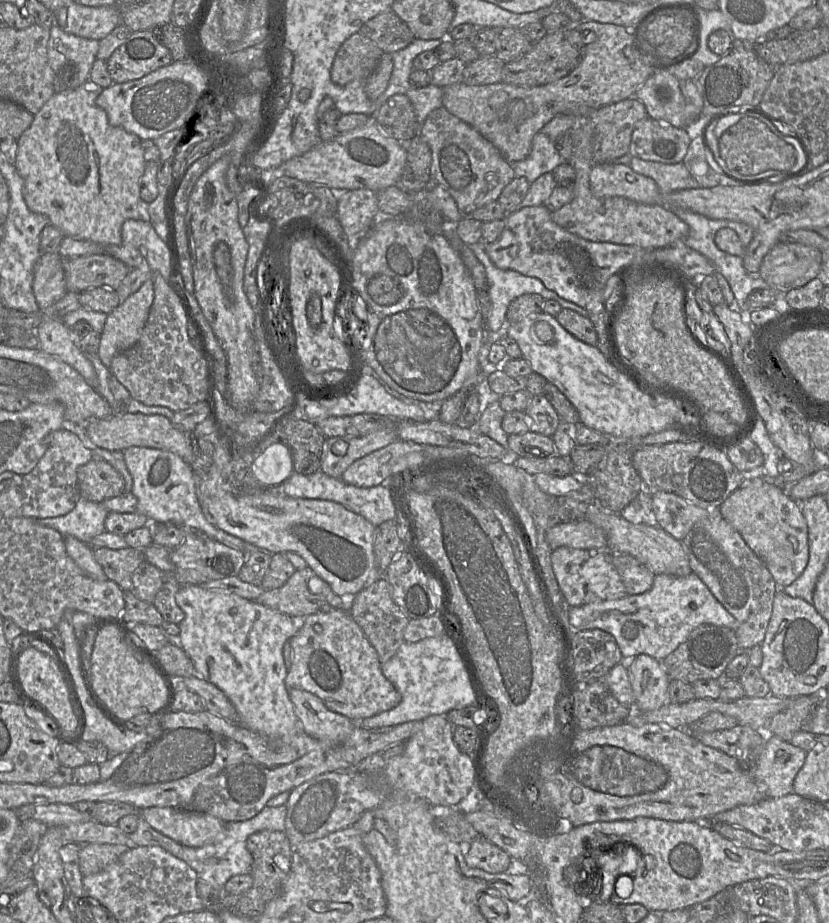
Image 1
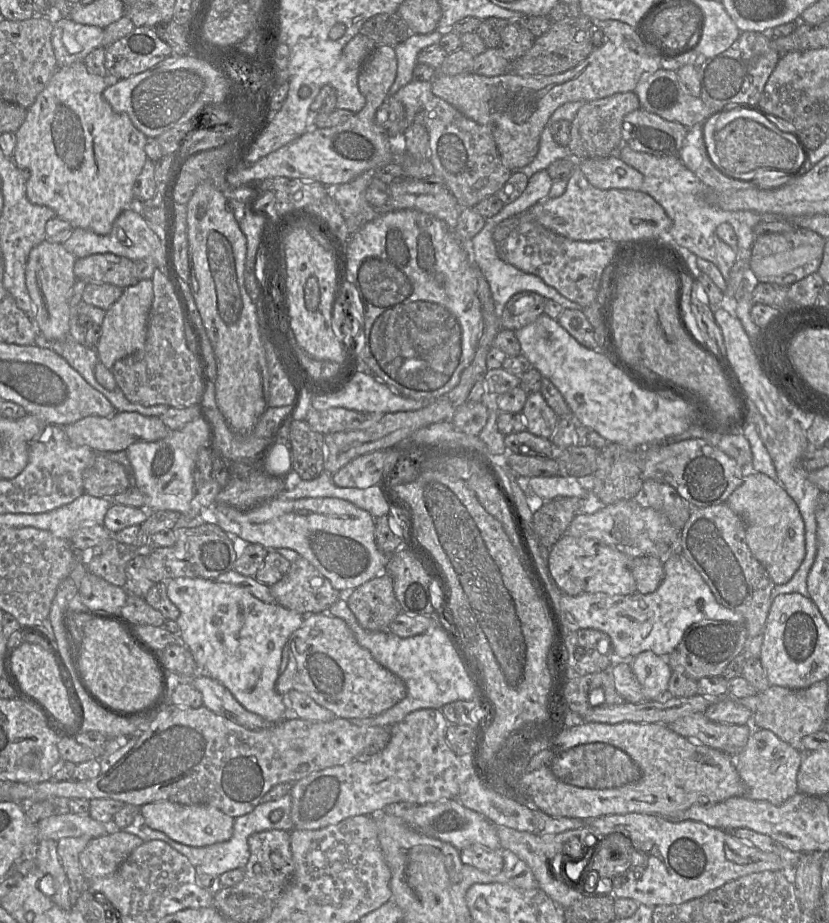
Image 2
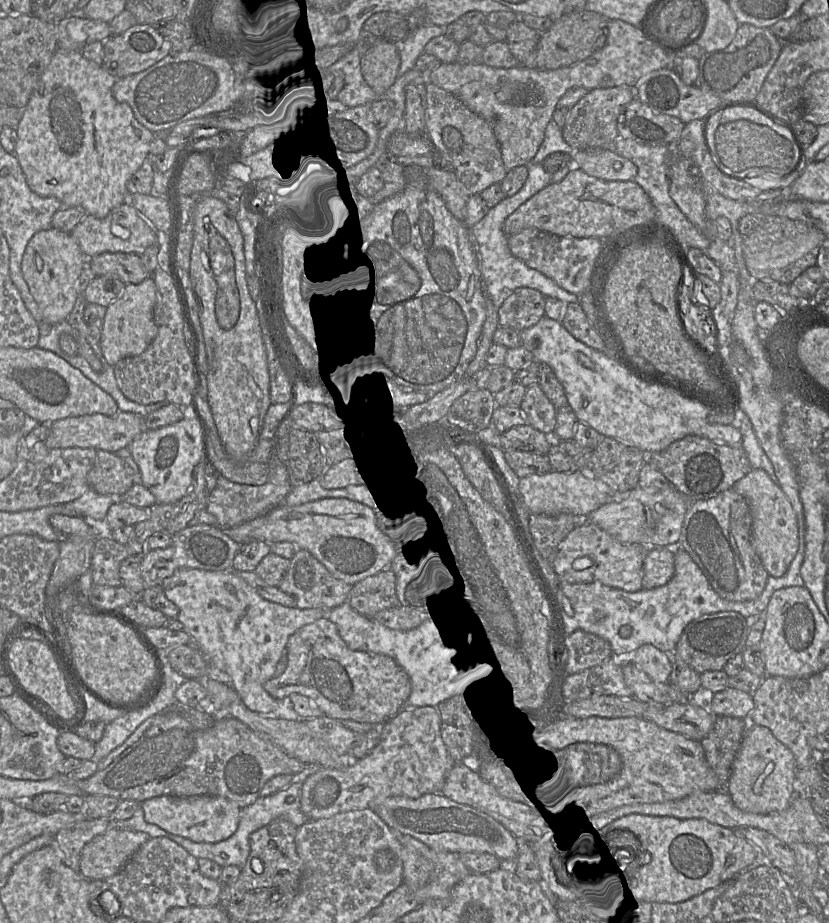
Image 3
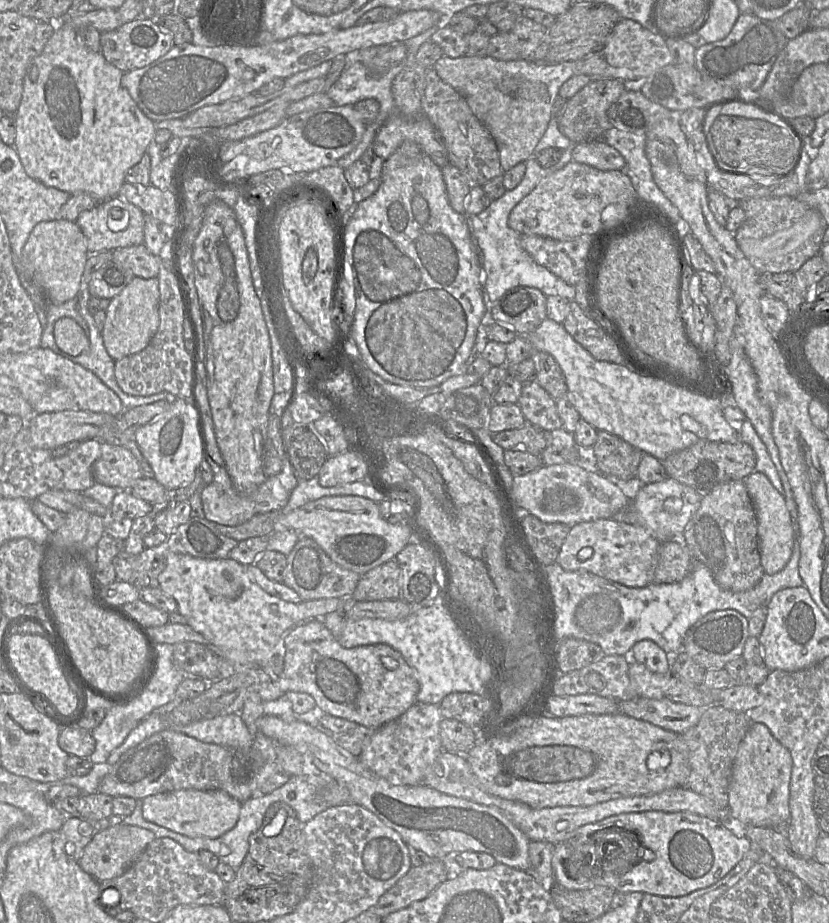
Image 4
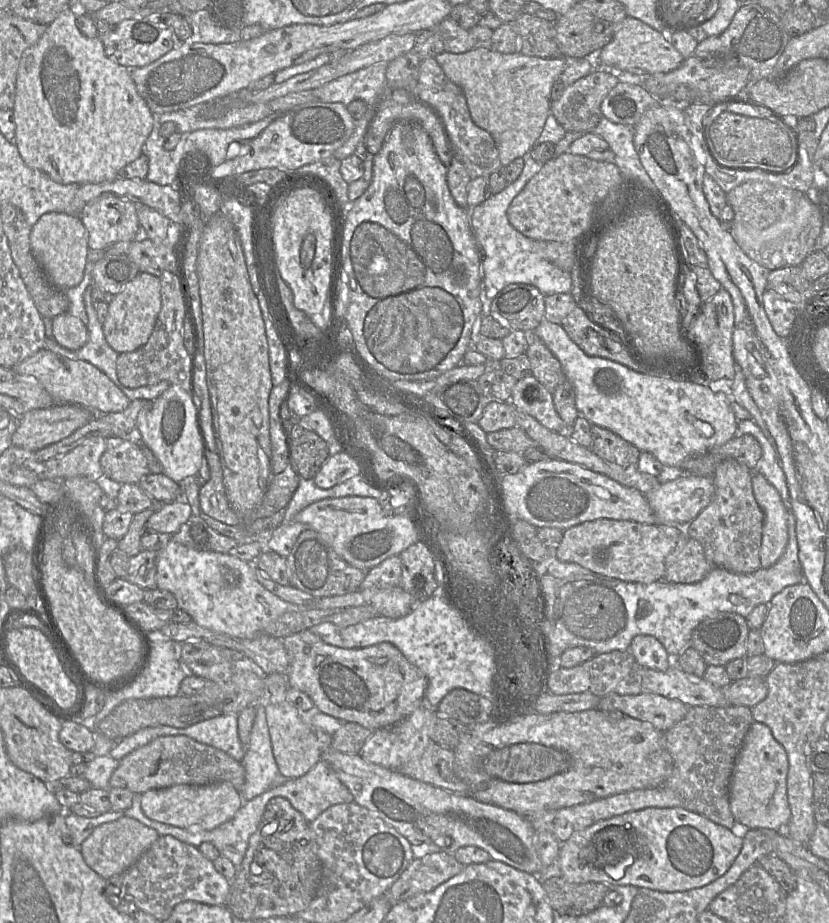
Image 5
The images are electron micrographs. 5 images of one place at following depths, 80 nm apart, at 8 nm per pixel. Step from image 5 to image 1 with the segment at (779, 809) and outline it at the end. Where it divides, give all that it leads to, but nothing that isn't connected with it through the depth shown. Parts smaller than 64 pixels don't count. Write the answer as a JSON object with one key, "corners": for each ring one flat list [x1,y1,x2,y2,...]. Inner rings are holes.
{"corners":[[767,735,751,766,746,767,767,798,793,792,793,781,804,764,807,752,775,735]]}

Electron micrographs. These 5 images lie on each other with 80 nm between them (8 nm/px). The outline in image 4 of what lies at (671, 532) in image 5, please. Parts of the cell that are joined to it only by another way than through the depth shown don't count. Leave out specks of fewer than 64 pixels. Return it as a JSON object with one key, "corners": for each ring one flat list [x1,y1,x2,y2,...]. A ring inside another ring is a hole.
{"corners":[[601,518,574,524,556,558,566,571,586,571,631,588,653,583,660,542,643,526]]}

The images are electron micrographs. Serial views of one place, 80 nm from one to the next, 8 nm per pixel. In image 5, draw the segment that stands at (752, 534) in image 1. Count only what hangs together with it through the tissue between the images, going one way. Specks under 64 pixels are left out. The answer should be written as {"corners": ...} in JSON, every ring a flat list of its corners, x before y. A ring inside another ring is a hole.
{"corners":[[760,473,752,474,754,497,764,514,760,546,761,568,773,566,788,543,787,509,777,489]]}

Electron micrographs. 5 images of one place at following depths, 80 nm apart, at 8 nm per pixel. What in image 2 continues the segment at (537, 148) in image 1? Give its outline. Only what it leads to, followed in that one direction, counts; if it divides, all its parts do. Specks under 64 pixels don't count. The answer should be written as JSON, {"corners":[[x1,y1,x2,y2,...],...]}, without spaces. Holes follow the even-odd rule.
{"corners":[[546,125,541,133,539,150,535,158,528,165,515,171,522,172,530,178,536,172,546,170,555,160,567,157,570,157,568,146,558,144,553,138,552,128]]}

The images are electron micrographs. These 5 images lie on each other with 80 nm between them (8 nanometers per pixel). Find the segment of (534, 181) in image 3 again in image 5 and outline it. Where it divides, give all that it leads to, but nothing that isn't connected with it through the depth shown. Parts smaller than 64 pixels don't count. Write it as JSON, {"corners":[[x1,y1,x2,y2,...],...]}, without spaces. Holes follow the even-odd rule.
{"corners":[[529,153,524,157,524,168,516,181,506,186,501,192,491,195,481,204,466,207,471,228,480,250,481,282,486,287,488,299,510,284,529,284,535,286,546,297,559,293,570,293,572,280,570,272,565,272,534,250,534,241,518,232,507,218,507,209,512,200,521,192,528,181,535,176,544,164,535,161]]}

